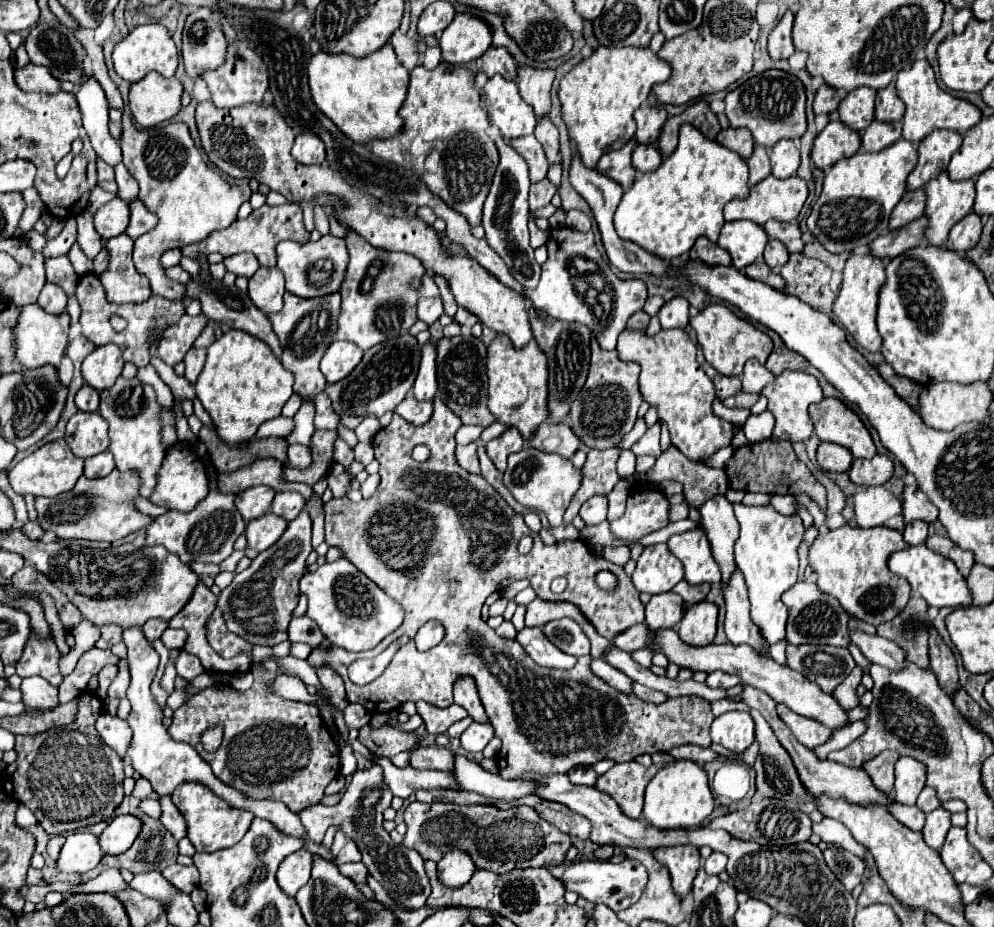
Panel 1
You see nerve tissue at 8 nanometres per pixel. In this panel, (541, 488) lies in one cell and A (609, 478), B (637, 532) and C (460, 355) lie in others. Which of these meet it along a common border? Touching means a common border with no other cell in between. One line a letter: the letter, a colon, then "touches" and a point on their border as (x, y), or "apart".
A: touches (573, 494)
B: apart
C: apart

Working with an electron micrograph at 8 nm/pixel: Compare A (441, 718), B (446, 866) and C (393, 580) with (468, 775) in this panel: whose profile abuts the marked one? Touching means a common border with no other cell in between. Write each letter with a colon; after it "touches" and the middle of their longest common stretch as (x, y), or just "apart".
A: apart
B: apart
C: touches (509, 779)

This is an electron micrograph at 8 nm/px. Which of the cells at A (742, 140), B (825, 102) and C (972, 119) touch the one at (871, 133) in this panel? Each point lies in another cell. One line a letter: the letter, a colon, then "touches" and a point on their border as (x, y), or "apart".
A: apart
B: apart
C: touches (901, 129)

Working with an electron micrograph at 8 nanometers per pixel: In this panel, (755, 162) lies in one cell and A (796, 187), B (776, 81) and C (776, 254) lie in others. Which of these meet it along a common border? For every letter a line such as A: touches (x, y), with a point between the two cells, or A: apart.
A: touches (761, 180)
B: touches (763, 146)
C: apart

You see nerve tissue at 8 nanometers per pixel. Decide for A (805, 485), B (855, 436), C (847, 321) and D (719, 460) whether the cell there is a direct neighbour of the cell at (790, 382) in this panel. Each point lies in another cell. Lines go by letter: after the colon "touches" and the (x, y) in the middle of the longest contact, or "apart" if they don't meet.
A: touches (783, 439)
B: touches (810, 415)
C: apart
D: apart

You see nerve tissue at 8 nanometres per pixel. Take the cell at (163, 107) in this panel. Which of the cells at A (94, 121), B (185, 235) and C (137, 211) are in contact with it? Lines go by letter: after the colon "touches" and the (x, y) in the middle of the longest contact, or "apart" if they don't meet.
A: apart
B: touches (147, 127)
C: apart

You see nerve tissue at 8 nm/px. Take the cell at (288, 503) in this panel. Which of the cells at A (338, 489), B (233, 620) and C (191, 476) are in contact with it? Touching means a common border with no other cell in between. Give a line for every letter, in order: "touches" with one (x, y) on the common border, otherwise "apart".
A: apart
B: touches (297, 516)
C: apart

